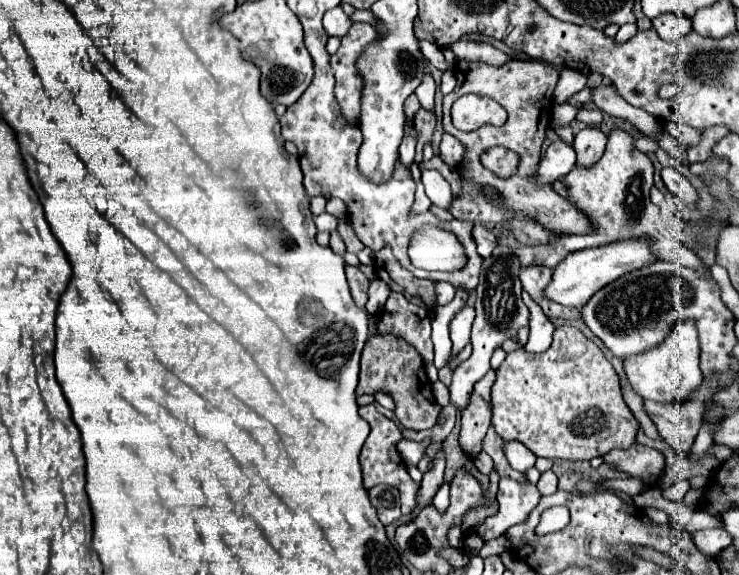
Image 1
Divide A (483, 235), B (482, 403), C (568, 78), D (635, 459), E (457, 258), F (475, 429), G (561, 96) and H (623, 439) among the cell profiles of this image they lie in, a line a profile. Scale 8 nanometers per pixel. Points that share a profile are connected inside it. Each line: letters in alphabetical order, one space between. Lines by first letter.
A
B F
C G
D
E
H

